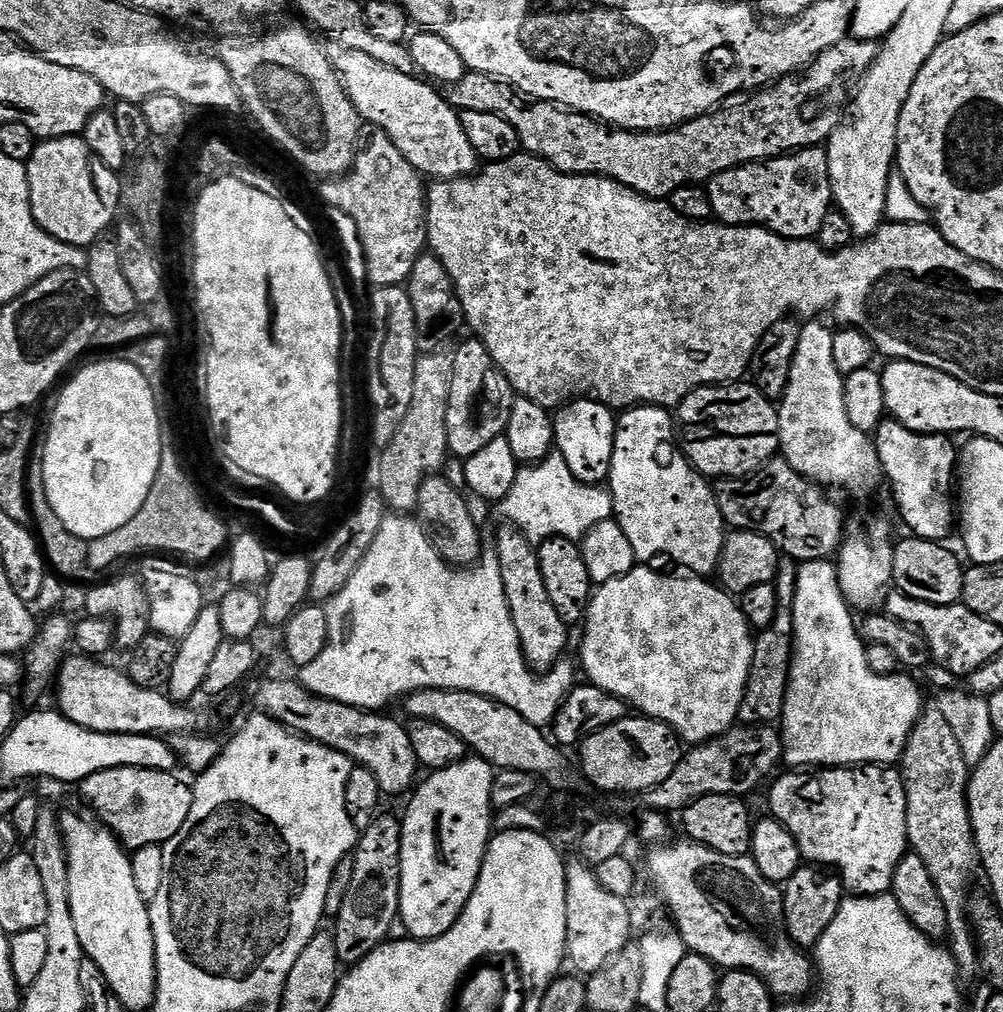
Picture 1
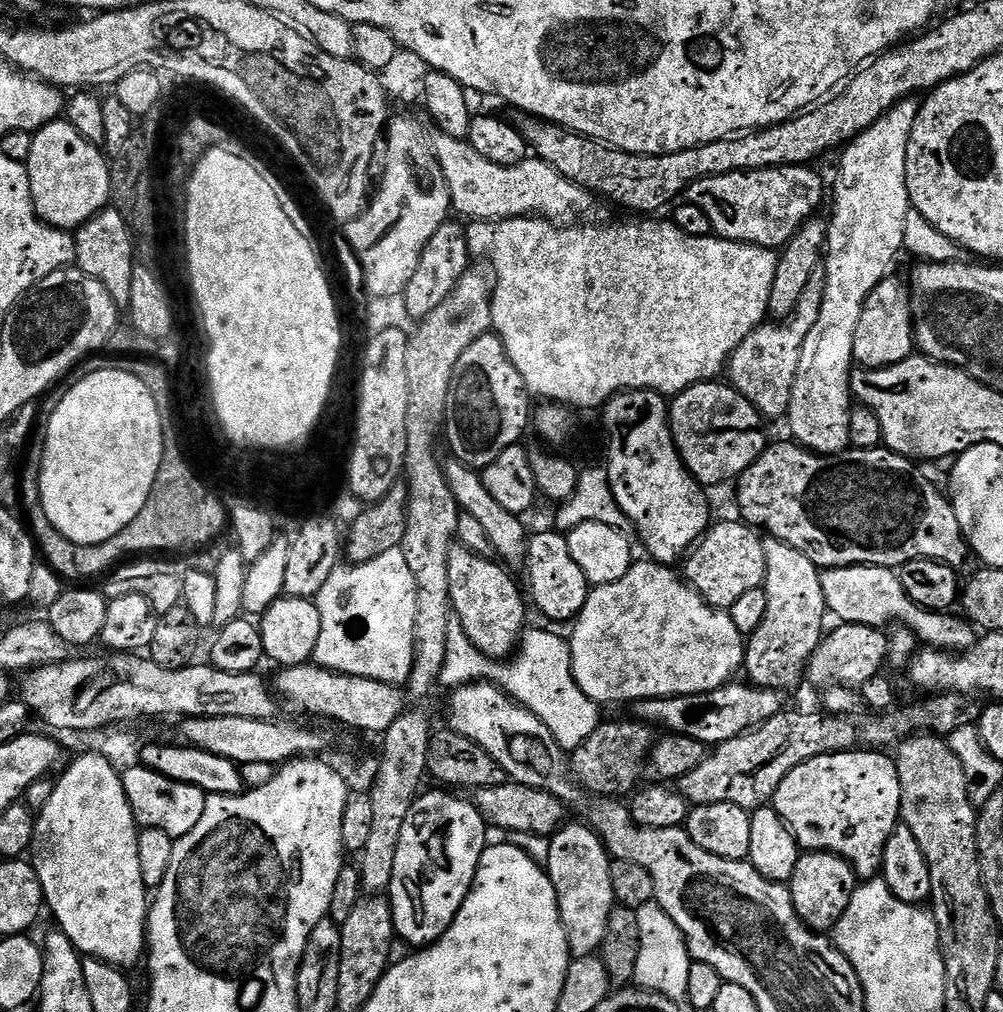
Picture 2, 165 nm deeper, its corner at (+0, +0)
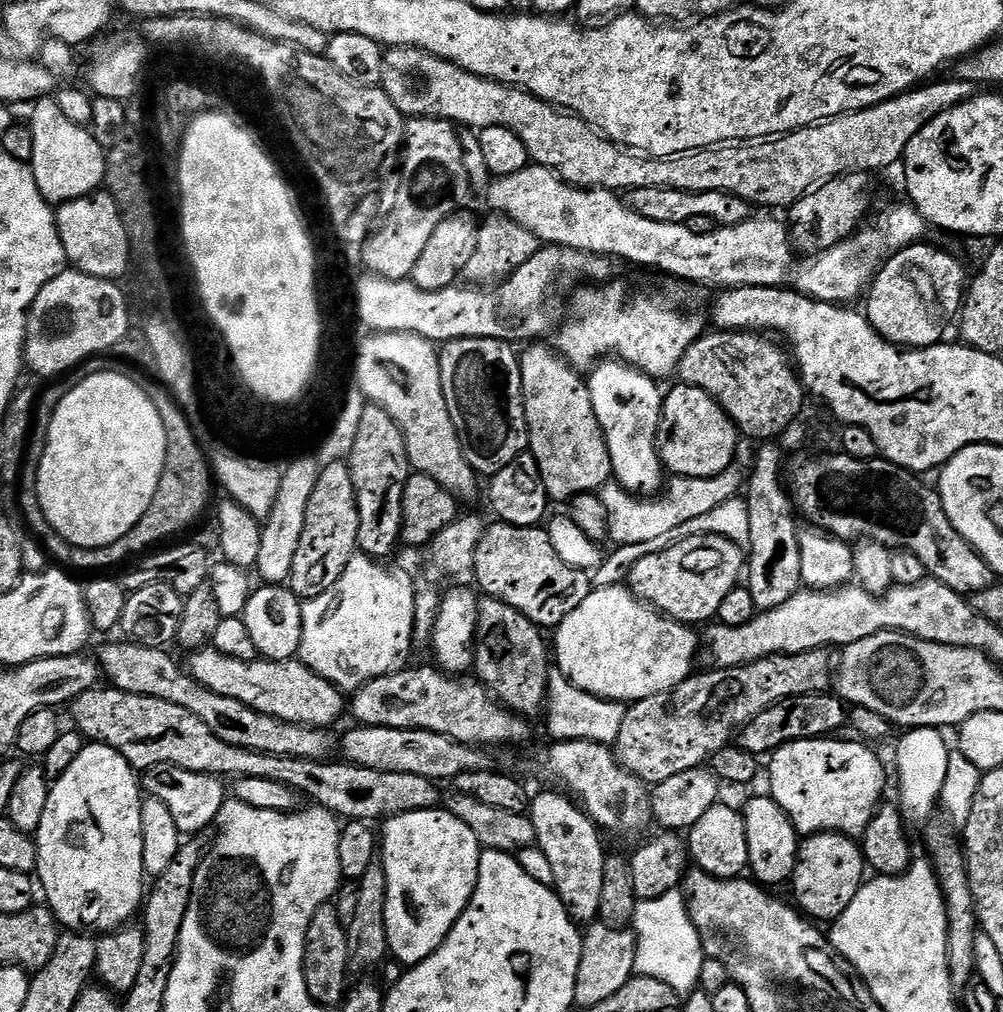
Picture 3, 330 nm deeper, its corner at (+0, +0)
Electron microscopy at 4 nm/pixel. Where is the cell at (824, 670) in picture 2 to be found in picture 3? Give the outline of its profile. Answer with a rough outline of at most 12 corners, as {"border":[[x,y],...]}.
{"border":[[824,650],[693,674],[635,701],[616,761],[655,786],[762,710],[827,692]]}

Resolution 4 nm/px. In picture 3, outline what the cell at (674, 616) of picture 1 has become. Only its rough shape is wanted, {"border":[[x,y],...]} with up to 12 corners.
{"border":[[620,584],[556,625],[574,686],[635,702],[693,675],[698,636]]}

